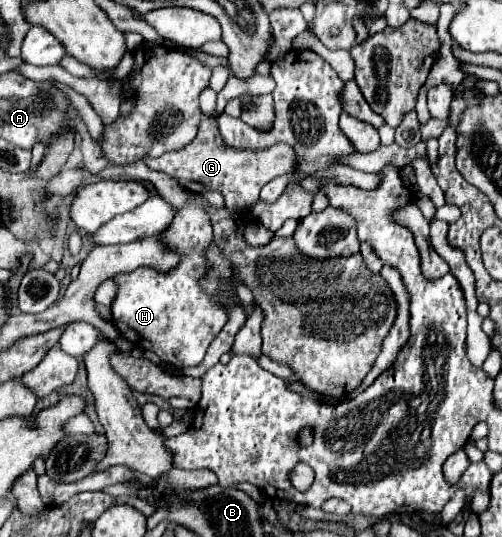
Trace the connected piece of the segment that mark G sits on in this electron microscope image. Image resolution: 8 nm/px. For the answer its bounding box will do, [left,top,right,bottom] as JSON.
[145,117,293,213]

